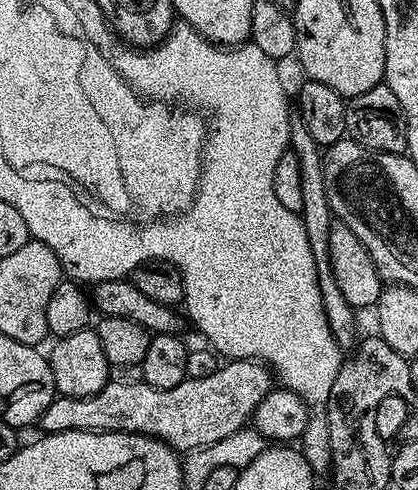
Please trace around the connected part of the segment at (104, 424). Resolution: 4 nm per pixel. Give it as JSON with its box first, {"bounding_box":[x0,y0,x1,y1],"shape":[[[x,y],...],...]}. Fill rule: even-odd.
{"bounding_box":[38,360,274,453],"shape":[[[228,360],[216,367],[206,378],[194,378],[178,382],[178,386],[170,386],[170,390],[162,390],[144,383],[143,379],[116,380],[109,379],[98,394],[90,394],[86,398],[74,398],[57,394],[46,406],[38,421],[41,433],[49,432],[130,432],[139,436],[153,436],[164,444],[169,444],[177,453],[191,452],[194,448],[210,446],[210,442],[218,442],[222,438],[230,438],[240,428],[245,427],[255,417],[258,406],[266,398],[266,394],[274,387],[274,376],[259,360]]]}

